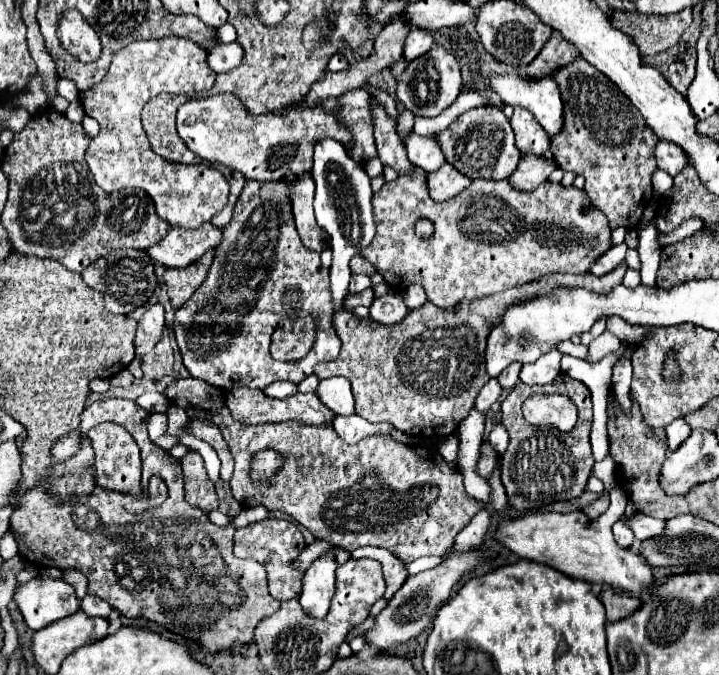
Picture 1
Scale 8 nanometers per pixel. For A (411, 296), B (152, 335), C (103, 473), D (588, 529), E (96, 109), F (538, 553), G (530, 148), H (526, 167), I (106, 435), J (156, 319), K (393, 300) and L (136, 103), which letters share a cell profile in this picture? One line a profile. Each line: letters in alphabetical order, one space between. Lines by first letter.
A
B J
C I
D F
E L
G
H
K

